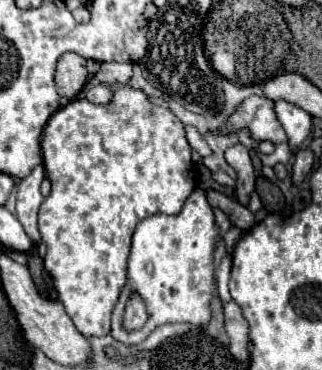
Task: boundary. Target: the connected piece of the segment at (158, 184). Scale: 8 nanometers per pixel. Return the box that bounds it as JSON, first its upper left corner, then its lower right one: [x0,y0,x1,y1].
[38,86,196,336]

